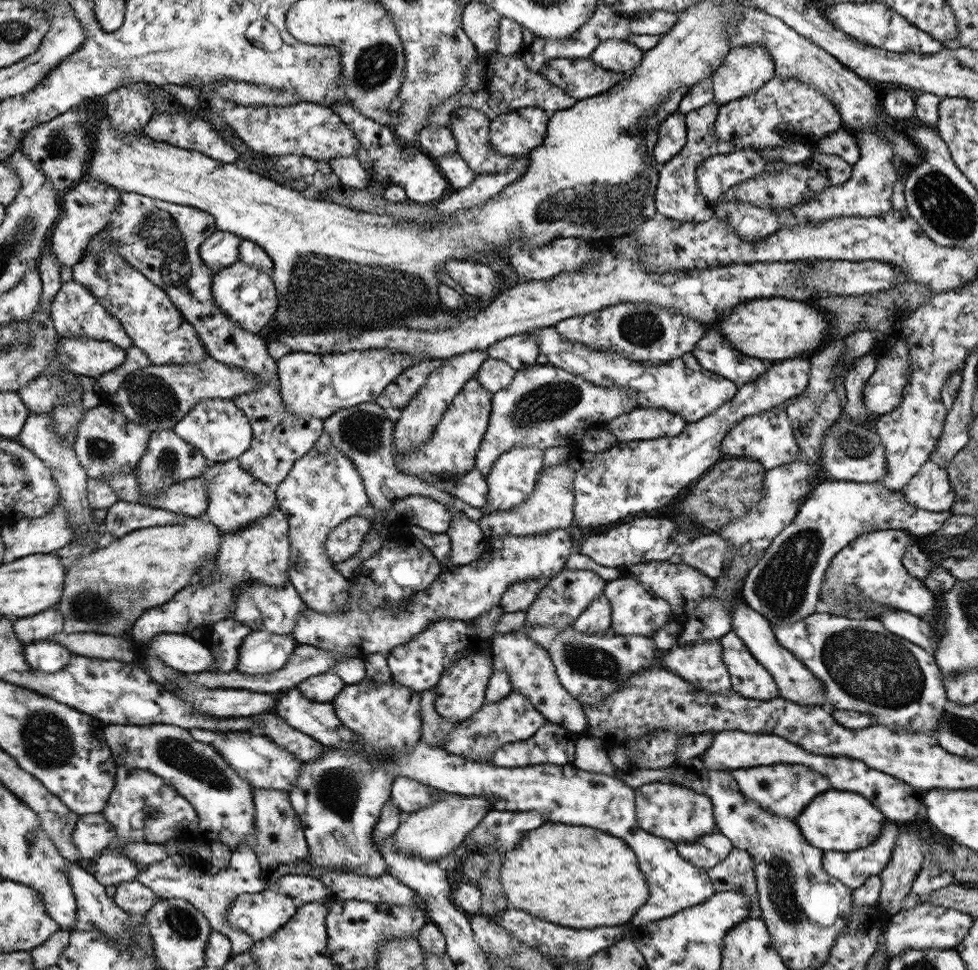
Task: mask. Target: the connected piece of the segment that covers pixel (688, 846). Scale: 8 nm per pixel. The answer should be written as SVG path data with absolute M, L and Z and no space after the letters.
M714 831L698 842L678 842L677 850L684 860L694 866L709 869L724 861L733 850L733 845L724 833Z

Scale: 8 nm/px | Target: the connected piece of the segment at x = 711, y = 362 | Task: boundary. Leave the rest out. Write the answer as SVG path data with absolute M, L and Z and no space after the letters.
M706 328L691 353L704 369L732 382L749 383L766 372L762 360L740 354L722 333L710 328Z

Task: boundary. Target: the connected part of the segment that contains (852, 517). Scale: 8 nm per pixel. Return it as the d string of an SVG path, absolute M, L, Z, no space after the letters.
M824 481L815 483L812 491L805 498L800 506L798 515L780 534L772 541L772 544L765 550L764 556L744 576L742 581L742 592L745 603L752 609L764 615L771 627L786 626L809 614L816 613L816 604L820 602L819 597L825 570L830 566L830 561L845 546L858 538L861 534L873 530L903 530L907 531L915 539L920 536L936 533L942 528L944 521L954 513L929 512L912 507L905 498L896 491L891 491L882 485L881 481L876 482L846 482L846 481Z

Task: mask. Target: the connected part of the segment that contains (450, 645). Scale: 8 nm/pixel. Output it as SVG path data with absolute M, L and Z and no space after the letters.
M445 618L431 622L426 629L415 634L407 643L395 646L387 652L387 665L394 681L422 692L438 687L442 674L449 666L452 666L459 658L480 653L481 647L487 641L477 633L476 629L472 628L471 621Z

